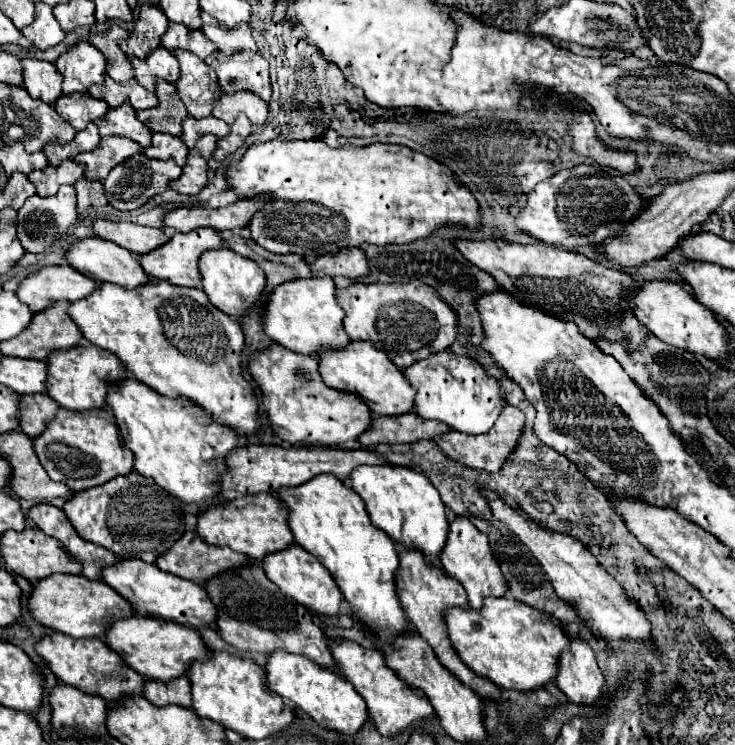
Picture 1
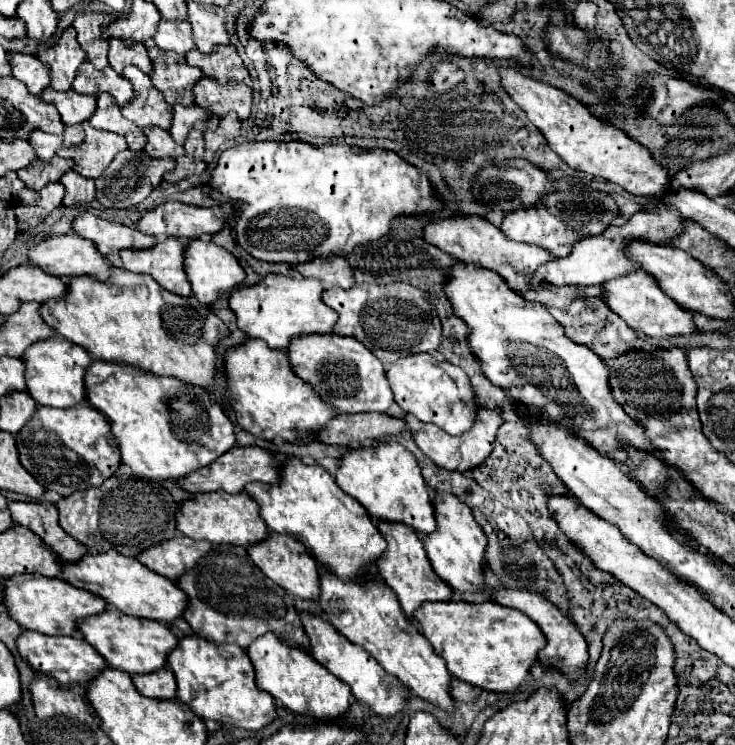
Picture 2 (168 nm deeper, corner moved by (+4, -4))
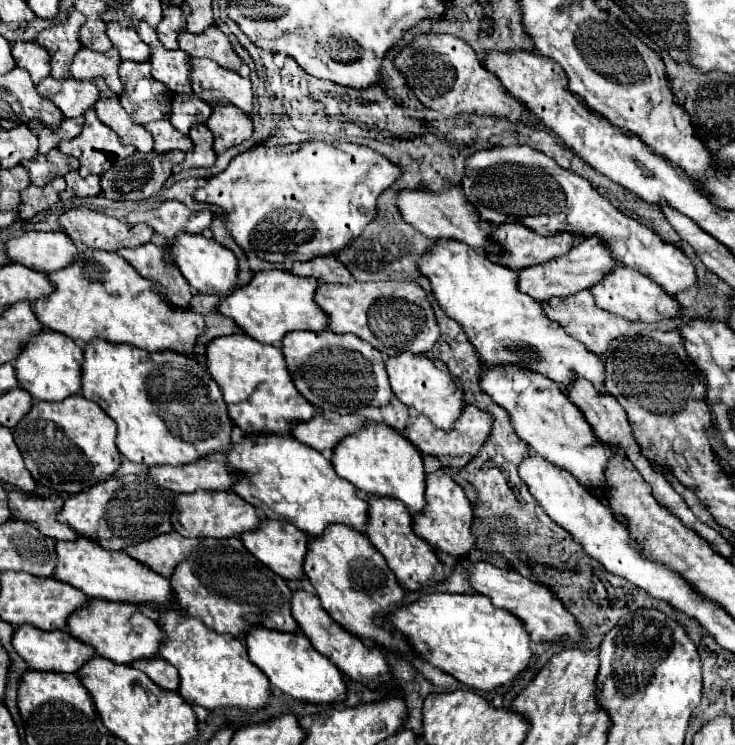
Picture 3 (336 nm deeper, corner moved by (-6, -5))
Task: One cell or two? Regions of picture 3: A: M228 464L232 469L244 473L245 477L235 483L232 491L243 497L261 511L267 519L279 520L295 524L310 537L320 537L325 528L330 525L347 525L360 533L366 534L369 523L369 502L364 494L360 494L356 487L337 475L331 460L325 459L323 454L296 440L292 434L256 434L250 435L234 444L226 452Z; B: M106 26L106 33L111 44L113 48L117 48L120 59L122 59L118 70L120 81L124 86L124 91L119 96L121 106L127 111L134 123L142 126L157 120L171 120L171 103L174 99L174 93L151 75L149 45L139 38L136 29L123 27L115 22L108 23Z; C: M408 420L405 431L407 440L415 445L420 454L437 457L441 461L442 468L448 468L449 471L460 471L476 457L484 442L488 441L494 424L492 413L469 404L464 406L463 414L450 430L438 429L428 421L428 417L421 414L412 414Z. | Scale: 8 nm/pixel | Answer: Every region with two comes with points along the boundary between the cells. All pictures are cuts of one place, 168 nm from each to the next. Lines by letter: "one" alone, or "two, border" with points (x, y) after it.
A: one
B: two, border (122, 61), (136, 62), (149, 62)
C: one

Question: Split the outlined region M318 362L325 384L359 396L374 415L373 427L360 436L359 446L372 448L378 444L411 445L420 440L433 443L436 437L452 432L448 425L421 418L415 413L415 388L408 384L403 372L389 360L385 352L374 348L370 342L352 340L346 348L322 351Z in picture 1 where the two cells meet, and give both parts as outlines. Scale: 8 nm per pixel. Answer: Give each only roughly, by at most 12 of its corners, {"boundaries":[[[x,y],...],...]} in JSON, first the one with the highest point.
{"boundaries":[[[352,340],[322,351],[325,384],[374,417],[414,411],[415,388],[385,352]],[[374,417],[359,446],[411,445],[452,432],[448,425],[421,418]]]}

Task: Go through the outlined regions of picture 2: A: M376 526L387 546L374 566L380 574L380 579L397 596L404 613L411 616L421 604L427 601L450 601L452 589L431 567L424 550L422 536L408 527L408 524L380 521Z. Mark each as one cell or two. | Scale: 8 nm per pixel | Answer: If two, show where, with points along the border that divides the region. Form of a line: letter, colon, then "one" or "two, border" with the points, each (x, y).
A: one

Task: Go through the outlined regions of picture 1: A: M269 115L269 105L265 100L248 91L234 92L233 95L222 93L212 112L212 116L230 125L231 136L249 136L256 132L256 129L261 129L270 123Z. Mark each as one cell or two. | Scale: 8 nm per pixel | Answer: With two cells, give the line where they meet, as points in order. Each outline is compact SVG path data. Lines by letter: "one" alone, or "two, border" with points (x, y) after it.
A: two, border (232, 125), (241, 114), (244, 114), (256, 128)

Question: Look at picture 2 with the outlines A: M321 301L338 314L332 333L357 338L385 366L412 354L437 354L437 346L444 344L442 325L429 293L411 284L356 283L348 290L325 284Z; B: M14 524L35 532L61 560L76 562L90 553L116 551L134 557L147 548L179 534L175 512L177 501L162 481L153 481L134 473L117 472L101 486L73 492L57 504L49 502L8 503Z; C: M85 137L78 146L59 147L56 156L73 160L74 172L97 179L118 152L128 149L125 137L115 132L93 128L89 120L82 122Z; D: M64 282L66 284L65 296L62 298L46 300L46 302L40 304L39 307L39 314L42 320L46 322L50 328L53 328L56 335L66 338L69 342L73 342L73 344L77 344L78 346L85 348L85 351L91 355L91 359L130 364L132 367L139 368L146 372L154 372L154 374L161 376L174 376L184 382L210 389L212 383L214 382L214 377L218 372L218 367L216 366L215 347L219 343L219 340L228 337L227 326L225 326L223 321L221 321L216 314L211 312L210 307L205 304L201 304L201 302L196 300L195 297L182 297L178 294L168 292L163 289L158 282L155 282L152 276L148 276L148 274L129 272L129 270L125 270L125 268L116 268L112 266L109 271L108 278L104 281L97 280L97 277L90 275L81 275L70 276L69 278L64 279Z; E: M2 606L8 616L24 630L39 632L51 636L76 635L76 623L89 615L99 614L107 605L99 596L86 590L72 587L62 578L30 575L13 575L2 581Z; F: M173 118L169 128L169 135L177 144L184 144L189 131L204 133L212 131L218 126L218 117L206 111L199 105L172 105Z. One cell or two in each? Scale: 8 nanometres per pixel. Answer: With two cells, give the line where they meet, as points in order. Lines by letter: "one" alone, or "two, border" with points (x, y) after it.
A: one
B: two, border (56, 505), (57, 522), (88, 551)
C: one
D: one
E: one
F: one

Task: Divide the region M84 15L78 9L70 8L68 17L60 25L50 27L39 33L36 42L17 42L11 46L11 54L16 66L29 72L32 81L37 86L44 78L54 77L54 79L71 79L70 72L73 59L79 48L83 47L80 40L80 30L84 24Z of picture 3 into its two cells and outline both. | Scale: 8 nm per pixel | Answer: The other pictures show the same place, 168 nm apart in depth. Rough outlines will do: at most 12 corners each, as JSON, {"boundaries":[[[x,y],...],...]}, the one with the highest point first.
{"boundaries":[[[70,8],[60,25],[39,33],[49,53],[51,77],[71,79],[83,47],[84,15]],[[36,42],[11,46],[16,66],[37,86],[51,75],[49,53]]]}

